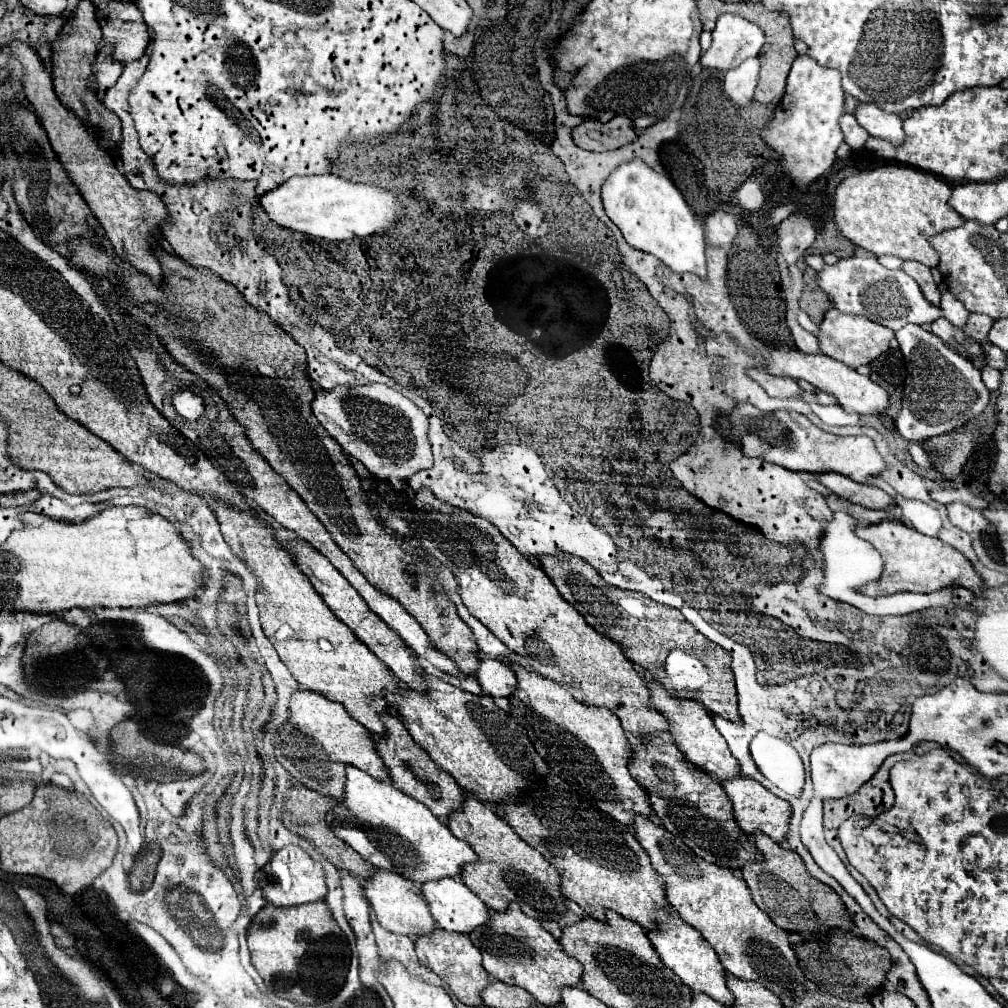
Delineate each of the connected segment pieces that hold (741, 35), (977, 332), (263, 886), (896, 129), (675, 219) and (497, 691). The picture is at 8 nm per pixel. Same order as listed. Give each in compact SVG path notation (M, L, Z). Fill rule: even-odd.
M721 14L713 30L713 44L705 54L701 54L699 62L705 68L727 72L743 60L757 56L763 40L765 34L755 24L737 14Z
M971 314L967 328L965 328L965 334L971 336L975 342L987 342L987 332L991 330L993 322L995 320L985 314Z
M285 846L277 850L273 858L257 872L257 888L263 892L263 898L273 906L299 906L323 900L327 894L323 868L319 862L313 862L307 852L299 846Z
M859 104L855 110L855 118L871 136L887 140L893 146L899 146L905 140L903 120L897 114L875 108L875 104Z
M635 158L621 164L605 180L601 198L607 216L621 230L629 246L653 254L673 272L689 272L703 280L707 278L703 224L695 218L683 194L667 176L655 172L643 160Z
M481 660L477 674L475 674L481 690L493 698L497 696L509 696L517 688L517 678L513 670L503 664L501 660Z

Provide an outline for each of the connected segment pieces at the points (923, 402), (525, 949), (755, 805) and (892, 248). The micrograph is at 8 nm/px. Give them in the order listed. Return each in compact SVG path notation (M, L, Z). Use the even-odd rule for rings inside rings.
M905 324L895 332L895 338L905 356L909 374L905 380L903 406L895 420L895 428L905 440L923 442L927 438L947 434L963 428L985 410L989 404L989 390L981 380L981 372L967 358L917 324Z
M509 904L503 912L491 910L487 924L475 928L469 938L483 954L483 968L489 976L527 990L539 1004L557 1006L561 986L579 986L581 964L567 956L539 920L525 916L517 904Z
M737 776L737 778L731 778L731 780L719 782L719 784L723 786L725 794L733 802L735 822L739 824L739 828L745 834L763 832L769 838L773 838L775 842L783 842L783 838L787 836L787 824L789 824L789 816L791 816L789 802L781 800L779 796L769 792L765 786L761 786L759 782L755 782L753 778L747 778L747 776Z
M881 166L869 172L847 176L835 192L835 224L853 244L875 256L891 254L903 260L917 260L929 268L939 264L939 254L929 238L961 226L965 220L947 208L951 186L931 172L911 166Z

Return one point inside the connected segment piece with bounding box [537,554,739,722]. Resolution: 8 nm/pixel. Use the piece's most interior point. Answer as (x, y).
(650, 634)

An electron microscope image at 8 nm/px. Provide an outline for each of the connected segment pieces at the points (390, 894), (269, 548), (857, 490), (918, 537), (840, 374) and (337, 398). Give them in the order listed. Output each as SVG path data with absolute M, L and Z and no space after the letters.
M375 868L373 874L365 880L363 894L365 900L369 900L379 924L389 932L405 934L405 936L421 936L421 934L429 934L435 928L435 920L429 914L427 902L421 896L419 886L395 872Z
M213 502L211 508L221 524L225 542L259 580L257 606L261 628L293 678L307 690L319 692L327 700L343 704L347 714L369 732L383 734L385 728L379 714L389 710L383 688L397 688L391 670L341 620L337 620L309 580L297 570L289 554L275 544L275 538L271 538L265 526L259 524L249 510L239 512L237 508L221 502Z
M827 472L827 474L819 474L821 484L825 484L833 494L853 502L853 504L861 504L865 508L873 508L873 510L885 510L895 506L895 500L883 492L877 486L869 486L869 484L855 484L853 480L847 480L847 476L835 476L835 472Z
M883 520L881 524L873 524L869 528L859 528L857 536L869 540L883 556L885 570L877 584L869 584L863 588L863 594L869 596L889 596L895 592L935 592L941 588L961 586L971 590L975 596L985 592L983 578L975 572L973 564L953 546L943 544L939 538L925 536L915 528L905 526L903 522L889 522Z
M767 348L771 354L771 362L765 364L765 368L775 374L775 376L789 376L795 380L807 380L809 384L813 384L815 388L833 394L839 404L853 414L873 414L873 416L885 416L891 412L889 406L889 394L885 388L881 388L879 384L875 384L869 376L861 376L857 374L853 368L845 366L839 360L833 360L825 354L805 354L799 350L791 350L791 348Z
M385 384L319 390L311 406L315 418L329 432L329 436L371 474L389 480L395 490L403 490L403 482L411 474L433 466L431 444L427 440L427 416L409 398Z

